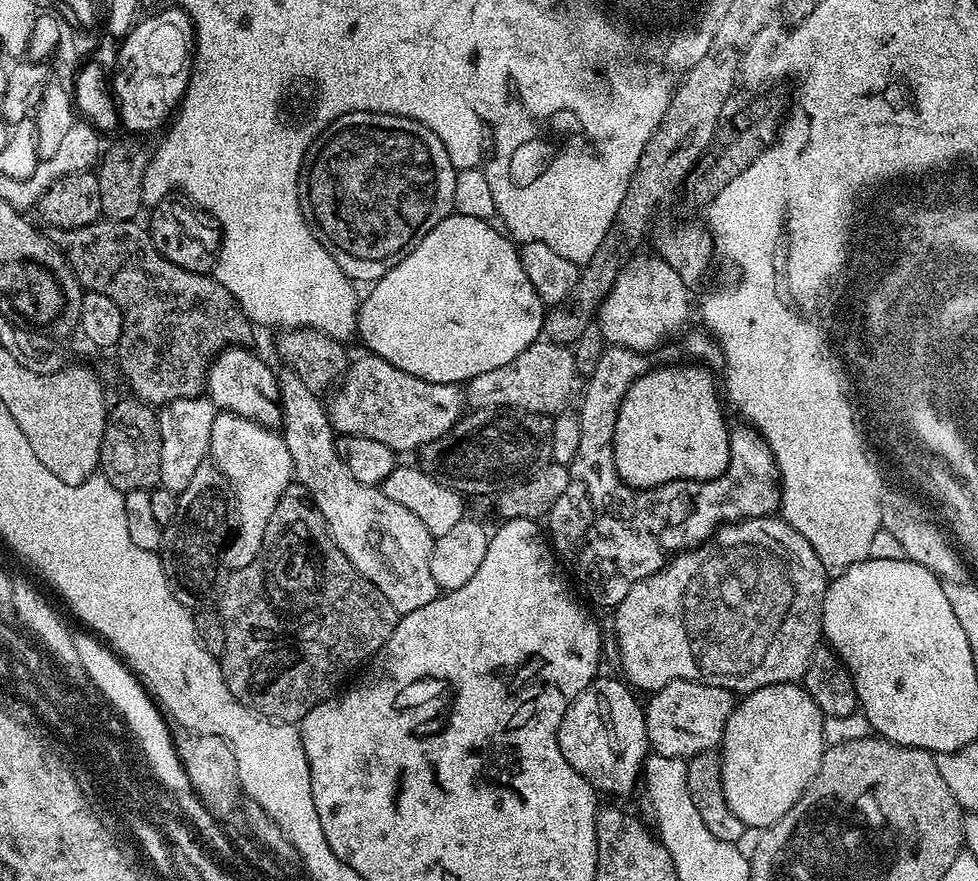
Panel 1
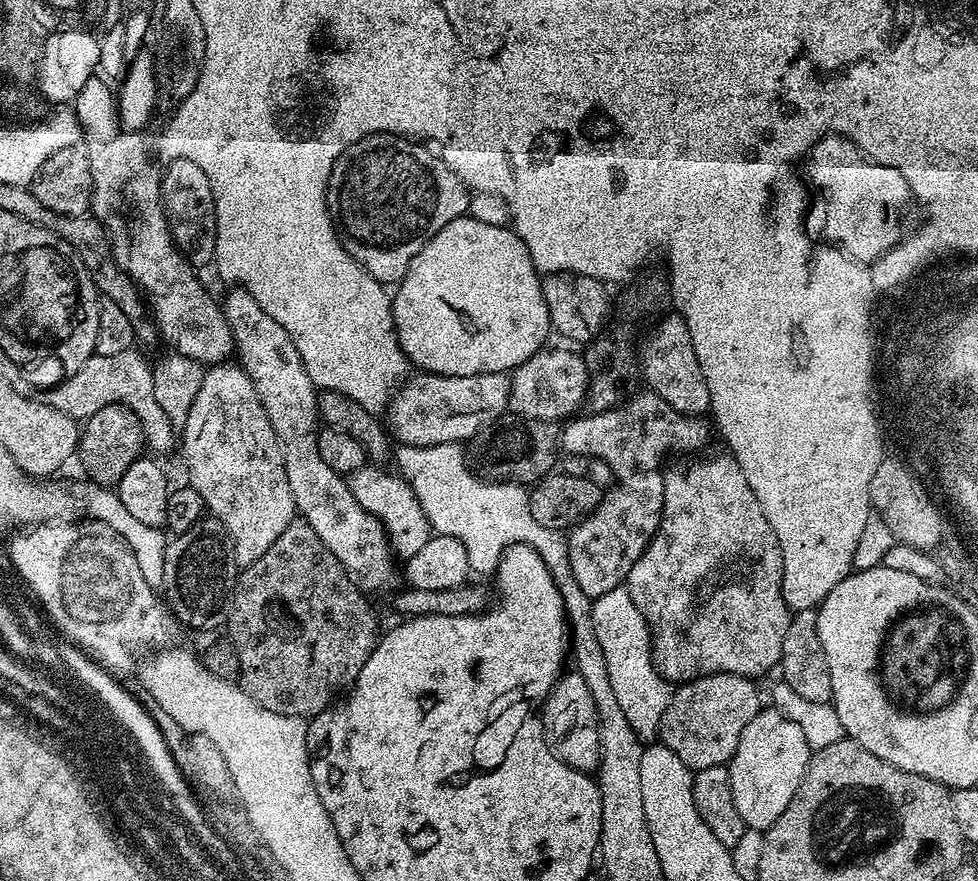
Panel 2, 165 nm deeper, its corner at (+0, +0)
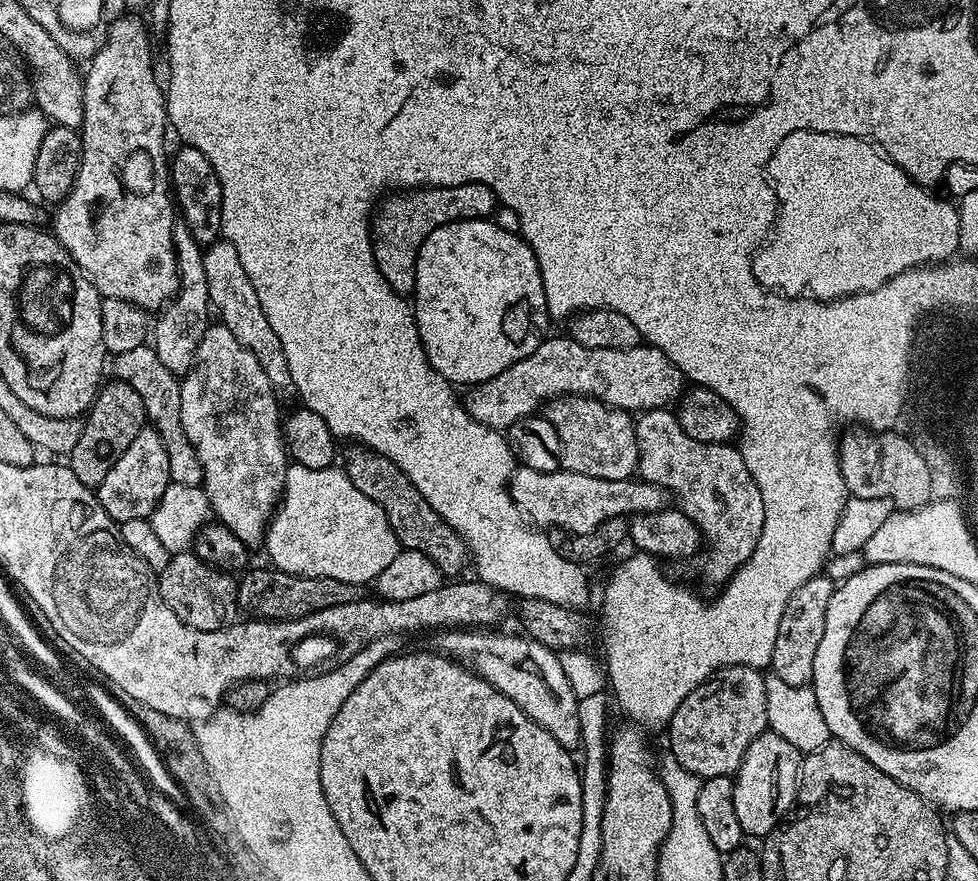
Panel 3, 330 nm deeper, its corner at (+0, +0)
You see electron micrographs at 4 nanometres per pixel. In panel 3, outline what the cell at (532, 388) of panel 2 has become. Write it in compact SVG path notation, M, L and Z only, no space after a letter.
M561 396L542 408L543 419L558 430L564 452L560 462L565 472L590 474L590 478L627 480L640 467L640 446L633 417L589 396Z

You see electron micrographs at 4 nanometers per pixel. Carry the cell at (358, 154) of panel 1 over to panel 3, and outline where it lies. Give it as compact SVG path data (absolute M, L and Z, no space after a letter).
M463 184L449 188L417 188L389 195L379 205L370 224L372 249L376 255L376 265L382 270L382 278L390 282L395 292L415 293L416 259L422 242L426 242L428 235L438 226L446 226L459 220L489 219L497 208L498 198L485 184Z

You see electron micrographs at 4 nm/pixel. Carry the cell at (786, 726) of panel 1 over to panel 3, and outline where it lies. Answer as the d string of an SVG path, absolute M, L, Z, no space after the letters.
M766 730L750 746L740 763L740 771L734 779L734 810L738 813L738 822L742 826L745 837L763 838L769 836L785 819L788 807L791 809L798 800L800 787L800 765L802 753L786 738Z

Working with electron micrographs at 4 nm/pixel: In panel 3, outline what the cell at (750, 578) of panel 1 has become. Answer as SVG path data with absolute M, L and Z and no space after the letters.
M655 408L649 412L639 413L635 417L636 437L640 446L639 479L647 484L656 484L669 494L674 494L680 499L679 507L685 515L698 521L706 547L702 556L706 559L700 564L700 572L715 586L723 586L732 579L732 575L739 570L754 554L758 546L758 538L762 534L762 522L764 521L764 507L762 506L762 494L746 468L746 462L742 458L739 447L731 443L707 444L698 442L686 434L686 430L680 425L677 413L668 408Z

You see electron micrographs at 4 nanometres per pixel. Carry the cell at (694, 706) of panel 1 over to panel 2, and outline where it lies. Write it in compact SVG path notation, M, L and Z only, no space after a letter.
M710 674L681 683L660 719L659 743L665 744L693 770L727 765L736 753L742 730L762 711L755 679L738 674Z

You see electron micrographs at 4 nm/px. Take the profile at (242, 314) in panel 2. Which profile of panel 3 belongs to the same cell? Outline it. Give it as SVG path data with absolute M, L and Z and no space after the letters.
M223 238L215 244L204 248L204 265L206 266L206 282L210 286L212 308L218 315L219 323L224 324L244 346L258 358L262 370L266 370L266 378L270 378L272 387L277 393L284 394L292 388L290 370L286 366L286 354L282 350L282 342L278 334L274 334L274 326L266 322L266 314L262 310L262 302L258 302L258 293L254 290L254 282L250 282L250 274L246 274L246 266L242 266L242 258L238 258L238 250L230 241Z

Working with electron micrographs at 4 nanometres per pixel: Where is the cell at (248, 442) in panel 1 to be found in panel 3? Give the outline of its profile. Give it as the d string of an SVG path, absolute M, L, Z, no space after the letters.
M219 322L209 323L206 334L202 334L202 342L198 342L196 347L196 361L192 363L192 368L183 377L180 386L180 397L182 398L182 426L189 442L196 448L196 453L200 459L200 465L203 466L204 478L202 487L211 504L211 511L214 513L215 519L219 523L224 524L233 534L237 535L247 546L258 545L265 539L265 532L268 524L271 522L273 513L281 503L281 493L284 491L284 479L287 476L287 470L290 465L290 457L284 446L284 437L282 435L282 411L276 405L278 393L272 387L270 378L266 378L266 370L262 370L262 366L258 362L258 358L253 352L242 344L230 332L228 327Z

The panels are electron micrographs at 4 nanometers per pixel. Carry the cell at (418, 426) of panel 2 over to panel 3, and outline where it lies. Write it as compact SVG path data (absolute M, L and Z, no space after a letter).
M549 335L538 346L538 350L534 350L534 354L522 358L522 362L514 362L514 366L502 370L502 374L475 385L469 391L472 393L469 394L468 400L466 398L468 413L486 426L497 430L507 430L519 420L529 419L535 413L532 411L536 407L537 411L548 401L561 396L589 396L612 408L621 408L623 412L639 414L655 408L668 408L675 405L685 395L686 373L678 370L678 366L674 366L674 362L670 362L670 358L662 354L662 350L651 346L591 348L582 346L582 342L571 339L567 335L564 336Z

